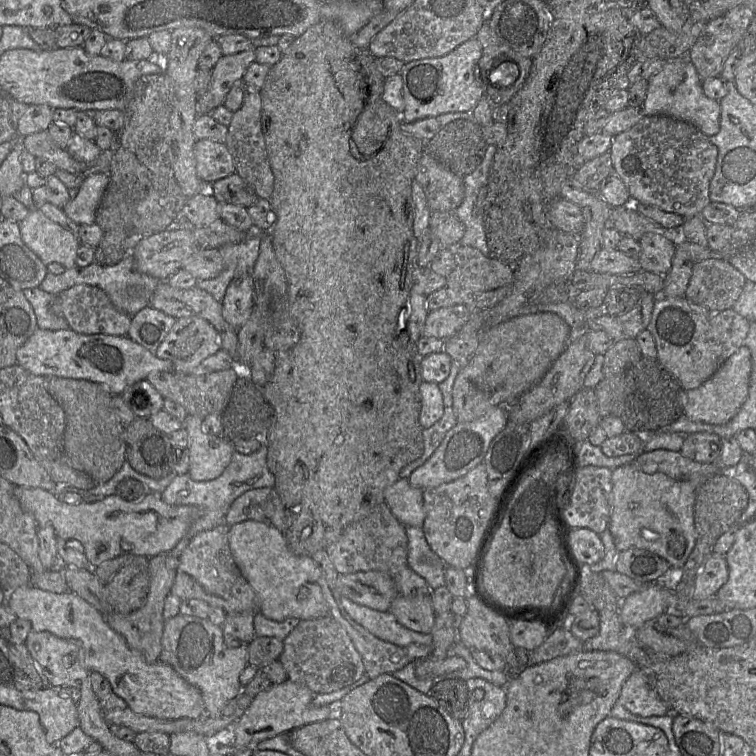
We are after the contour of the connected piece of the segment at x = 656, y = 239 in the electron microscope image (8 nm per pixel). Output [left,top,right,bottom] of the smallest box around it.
[638,233,676,276]

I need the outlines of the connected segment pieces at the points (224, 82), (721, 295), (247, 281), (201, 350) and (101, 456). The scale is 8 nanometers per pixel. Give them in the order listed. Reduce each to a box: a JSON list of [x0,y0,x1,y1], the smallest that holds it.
[[197,48,255,115],[686,255,746,311],[221,272,253,329],[154,314,221,374],[42,376,125,483]]

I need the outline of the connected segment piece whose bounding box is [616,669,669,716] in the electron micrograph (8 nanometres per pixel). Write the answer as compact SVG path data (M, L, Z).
M636 669L625 681L616 703L621 703L629 712L639 716L663 716L669 713L666 703L649 684L647 673L641 669Z

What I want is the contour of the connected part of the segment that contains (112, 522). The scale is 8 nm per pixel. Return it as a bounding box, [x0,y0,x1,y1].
[14,486,203,568]

